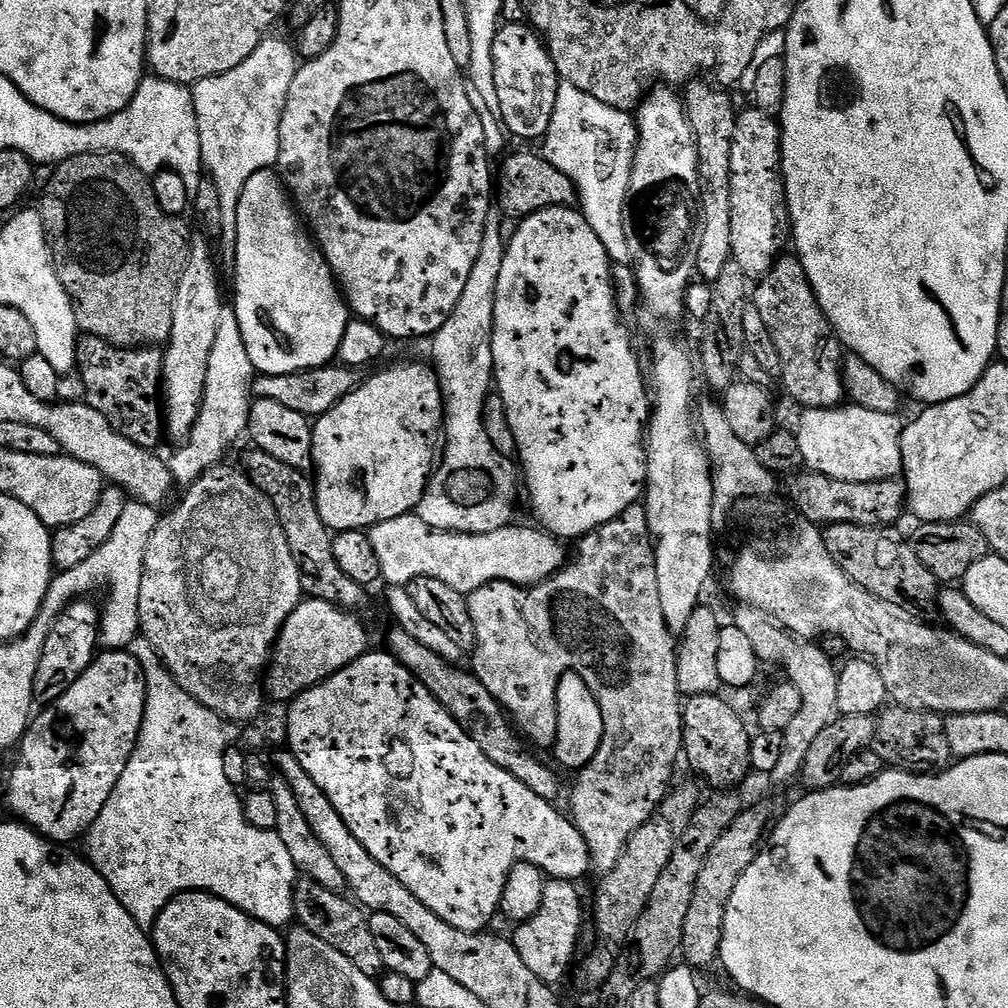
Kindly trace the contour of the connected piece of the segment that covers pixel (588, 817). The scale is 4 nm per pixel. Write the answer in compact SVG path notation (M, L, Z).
M630 507L622 514L618 514L618 518L598 526L590 534L581 536L575 548L576 561L573 564L572 561L565 563L561 571L557 572L551 580L545 580L542 584L521 586L499 580L467 593L468 609L470 610L470 618L474 618L474 632L476 634L476 646L470 652L470 656L472 656L470 671L472 675L480 679L482 686L486 686L486 690L490 690L490 694L494 694L496 701L504 707L505 712L510 714L515 727L537 749L546 748L548 750L553 747L555 698L558 693L559 680L562 676L567 672L577 672L593 692L598 706L601 707L602 722L605 723L604 737L593 760L589 765L580 769L575 777L577 780L572 790L573 813L571 812L571 815L574 817L576 829L580 831L586 846L590 850L592 868L595 871L598 870L600 874L605 874L610 870L614 870L614 866L618 866L618 858L622 858L628 840L656 813L657 806L664 801L664 797L670 791L670 785L673 783L673 781L671 782L672 775L676 772L676 763L679 760L681 763L682 760L684 751L684 709L682 707L682 693L678 686L678 670L676 669L678 640L674 633L668 629L666 614L662 614L662 597L659 596L658 586L656 585L658 582L656 545L650 534L650 526L643 507Z

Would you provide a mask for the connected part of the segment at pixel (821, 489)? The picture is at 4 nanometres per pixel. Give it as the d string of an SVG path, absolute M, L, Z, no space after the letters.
M801 470L787 481L788 496L793 508L817 526L830 524L853 524L867 528L882 528L895 525L900 515L905 515L908 502L908 487L903 479L879 480L872 483L838 482L838 478L826 478L818 474Z

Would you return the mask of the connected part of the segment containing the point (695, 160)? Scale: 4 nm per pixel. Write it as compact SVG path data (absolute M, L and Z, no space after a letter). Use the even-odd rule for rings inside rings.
M656 86L641 100L634 113L638 147L632 167L632 181L628 188L646 188L648 184L670 182L670 178L693 180L699 174L699 156L695 137L688 124L685 101L675 96L668 86Z

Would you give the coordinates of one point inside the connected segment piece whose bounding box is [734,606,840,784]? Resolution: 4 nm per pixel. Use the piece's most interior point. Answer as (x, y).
(815, 677)

